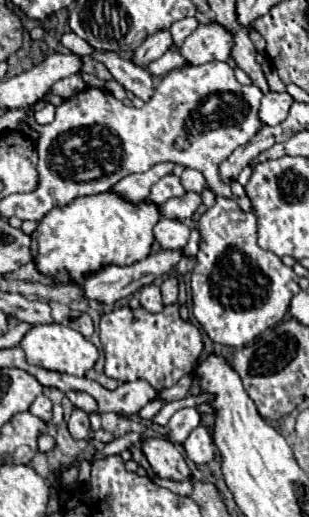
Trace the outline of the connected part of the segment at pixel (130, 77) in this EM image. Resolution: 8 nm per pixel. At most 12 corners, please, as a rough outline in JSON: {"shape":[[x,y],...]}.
{"shape":[[93,51],[91,57],[109,69],[141,101],[155,93],[147,69],[115,51]]}

